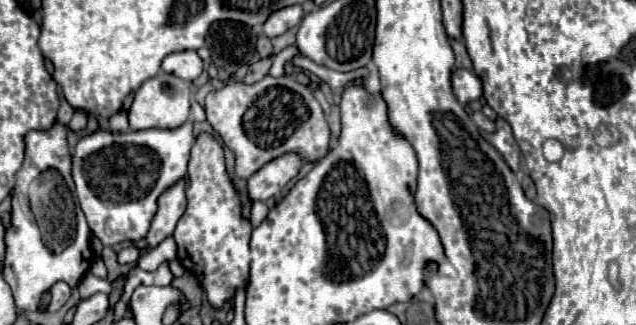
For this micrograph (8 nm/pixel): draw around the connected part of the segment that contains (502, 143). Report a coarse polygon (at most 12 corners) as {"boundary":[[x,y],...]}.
{"boundary":[[496,119],[496,133],[484,137],[518,171],[520,151],[510,125]]}

